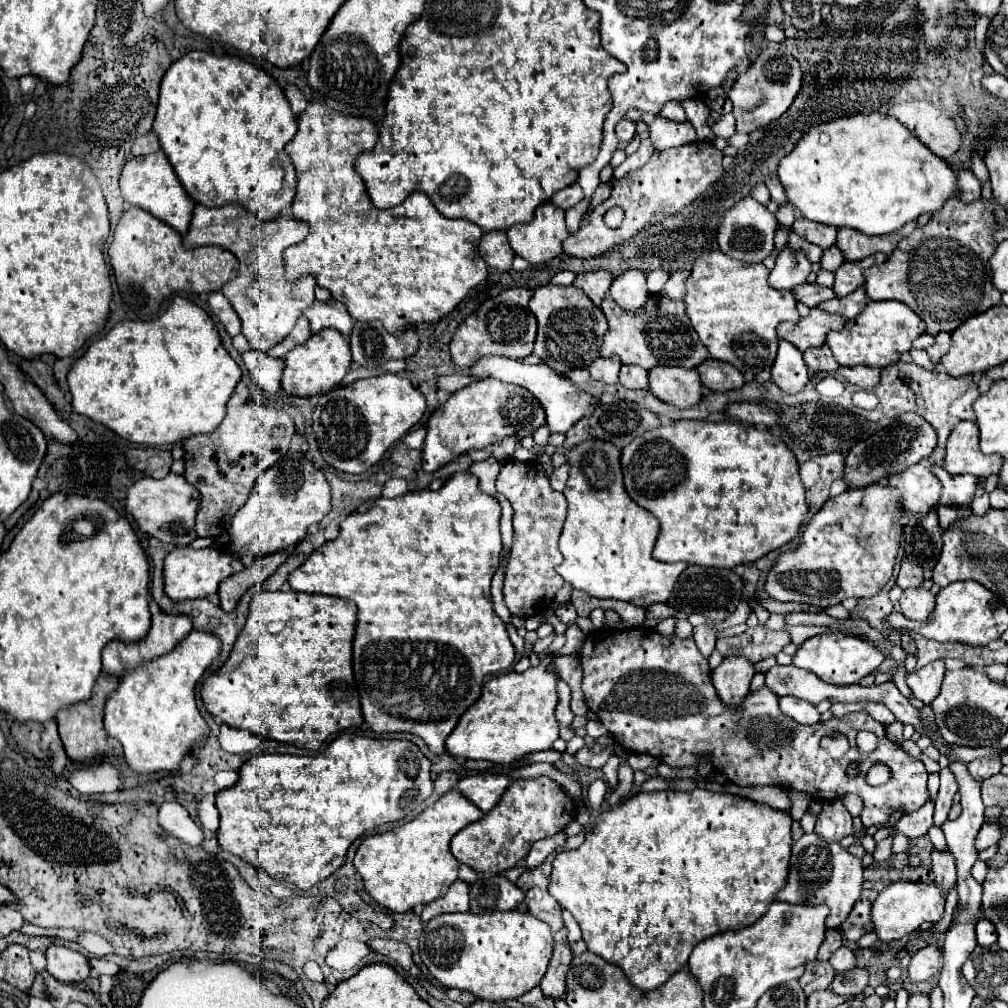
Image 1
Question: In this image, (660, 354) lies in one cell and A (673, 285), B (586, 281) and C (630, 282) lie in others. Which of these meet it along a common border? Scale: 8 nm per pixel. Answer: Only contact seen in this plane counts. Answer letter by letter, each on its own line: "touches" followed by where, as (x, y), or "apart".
A: touches (669, 297)
B: touches (603, 298)
C: touches (627, 309)

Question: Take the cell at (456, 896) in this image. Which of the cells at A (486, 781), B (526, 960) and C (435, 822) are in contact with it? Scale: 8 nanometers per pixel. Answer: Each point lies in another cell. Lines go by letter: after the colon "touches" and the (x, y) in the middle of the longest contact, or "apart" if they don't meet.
A: apart
B: touches (446, 912)
C: touches (440, 895)

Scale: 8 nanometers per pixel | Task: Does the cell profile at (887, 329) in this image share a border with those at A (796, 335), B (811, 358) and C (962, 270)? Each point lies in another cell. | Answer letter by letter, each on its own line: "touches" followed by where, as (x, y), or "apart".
A: touches (834, 330)
B: touches (832, 354)
C: touches (905, 305)

